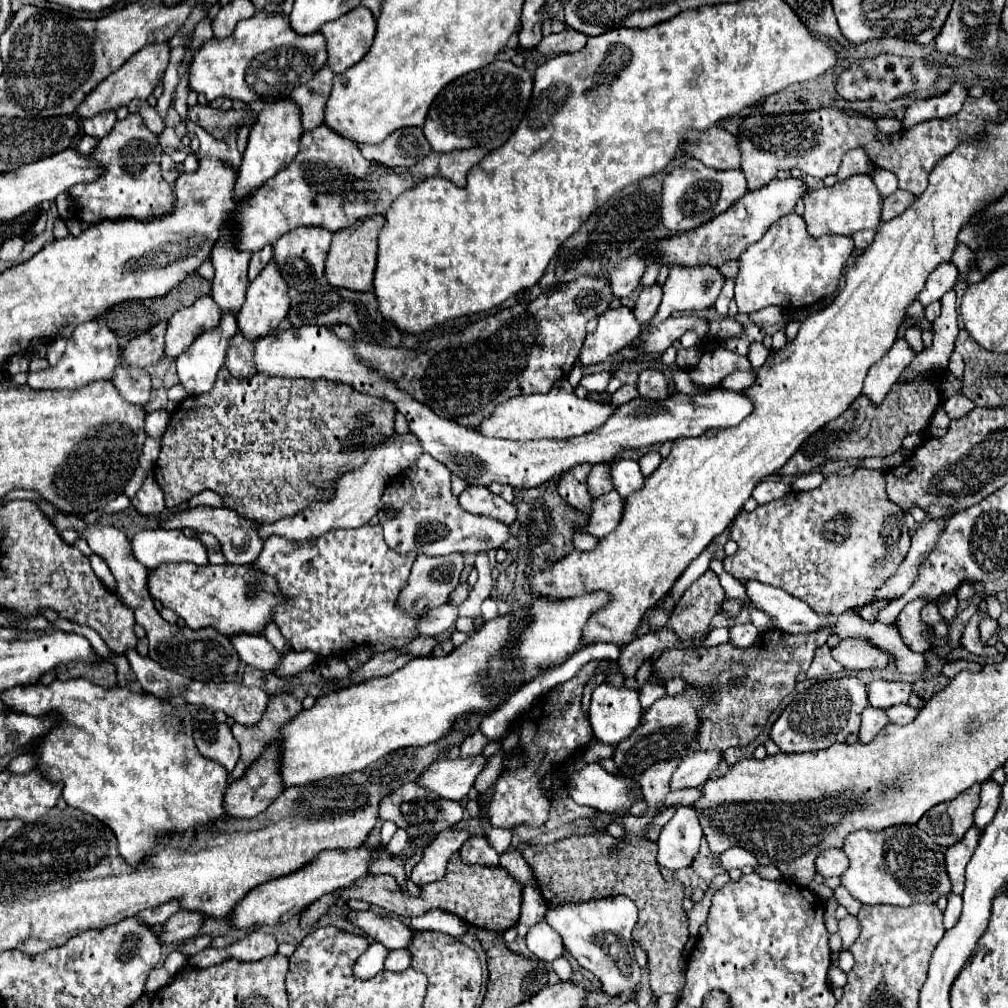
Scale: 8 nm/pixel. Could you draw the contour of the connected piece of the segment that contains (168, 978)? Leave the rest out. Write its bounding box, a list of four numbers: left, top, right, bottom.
[147,967,173,995]

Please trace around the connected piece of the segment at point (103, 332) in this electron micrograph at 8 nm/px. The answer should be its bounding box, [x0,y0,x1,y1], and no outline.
[29,321,119,391]

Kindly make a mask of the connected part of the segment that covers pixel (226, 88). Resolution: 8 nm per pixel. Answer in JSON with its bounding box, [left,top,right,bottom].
[189,11,327,103]

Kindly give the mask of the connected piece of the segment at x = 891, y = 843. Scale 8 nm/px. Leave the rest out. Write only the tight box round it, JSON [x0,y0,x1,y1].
[841,825,951,907]

